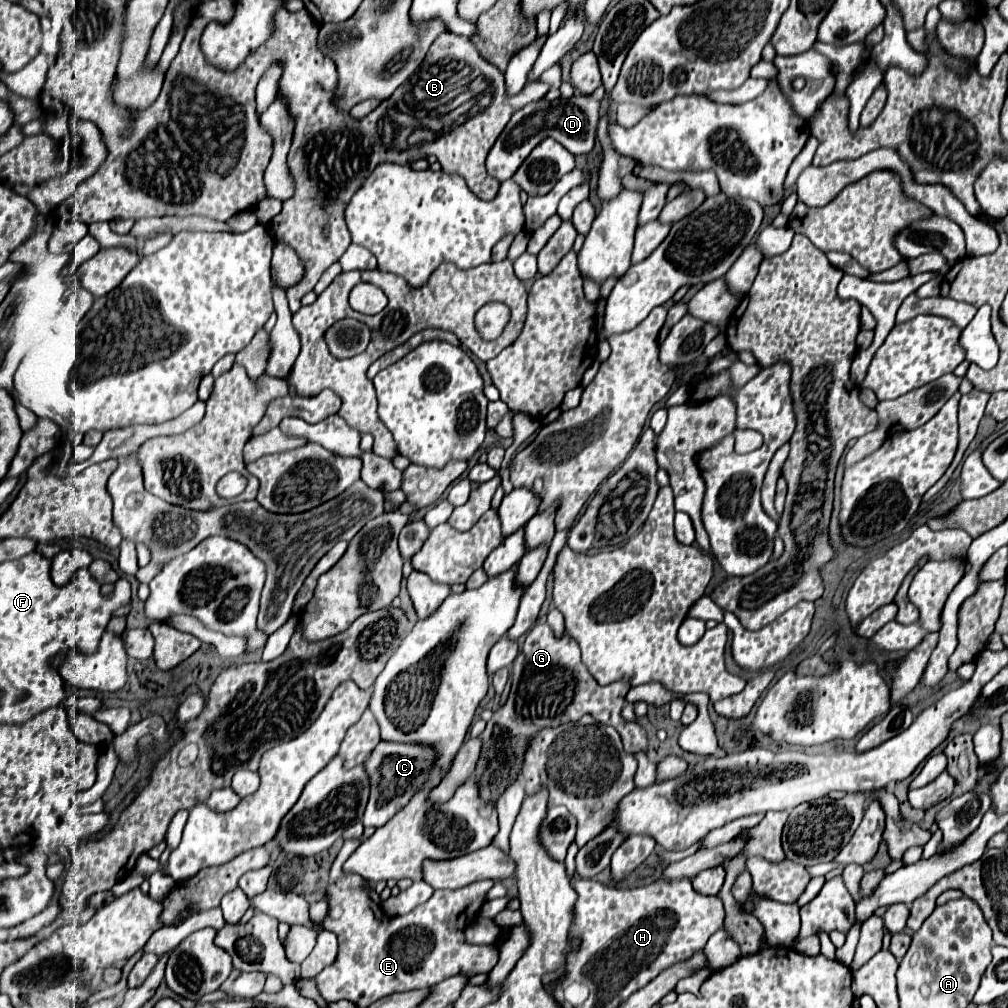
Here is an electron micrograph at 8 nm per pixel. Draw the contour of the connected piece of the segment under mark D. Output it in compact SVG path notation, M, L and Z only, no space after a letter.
M599 87L593 95L573 95L571 99L557 99L557 101L535 101L519 111L513 113L511 121L495 141L493 149L487 155L487 171L491 177L497 177L499 181L511 179L521 167L521 163L529 157L531 149L539 145L545 137L553 137L559 141L571 155L581 157L589 155L595 147L597 137L597 121L599 121L599 105L603 99L603 87Z

